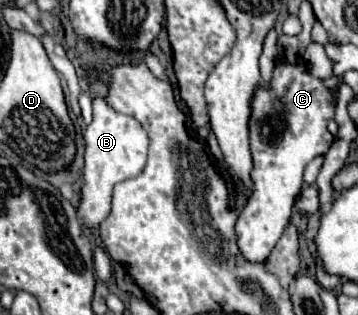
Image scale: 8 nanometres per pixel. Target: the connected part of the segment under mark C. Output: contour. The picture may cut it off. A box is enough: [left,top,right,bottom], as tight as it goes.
[235,61,337,263]

